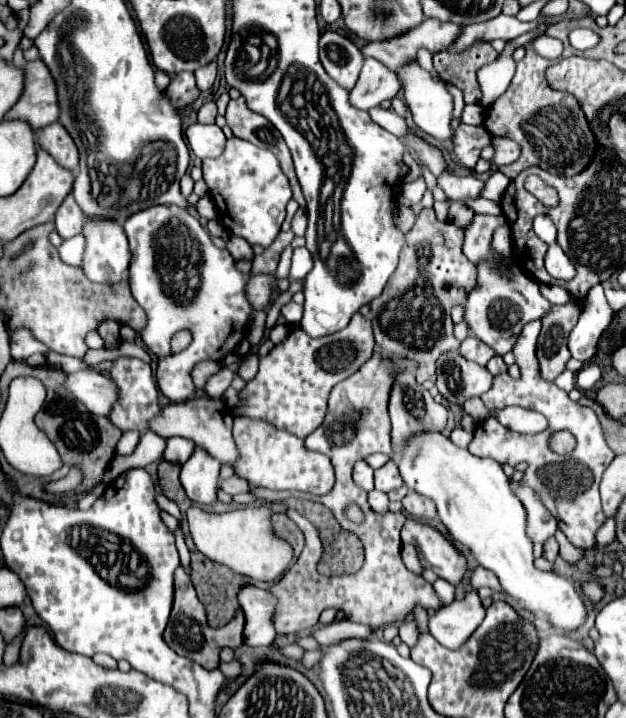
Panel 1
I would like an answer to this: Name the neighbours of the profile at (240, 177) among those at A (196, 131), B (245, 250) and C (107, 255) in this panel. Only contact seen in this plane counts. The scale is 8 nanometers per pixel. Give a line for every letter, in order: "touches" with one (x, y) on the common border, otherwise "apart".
A: touches (218, 155)
B: touches (239, 237)
C: apart

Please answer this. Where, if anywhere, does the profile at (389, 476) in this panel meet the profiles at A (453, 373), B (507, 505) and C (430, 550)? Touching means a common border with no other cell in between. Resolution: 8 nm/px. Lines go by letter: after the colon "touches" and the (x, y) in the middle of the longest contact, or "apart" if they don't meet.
A: apart
B: touches (398, 470)
C: apart

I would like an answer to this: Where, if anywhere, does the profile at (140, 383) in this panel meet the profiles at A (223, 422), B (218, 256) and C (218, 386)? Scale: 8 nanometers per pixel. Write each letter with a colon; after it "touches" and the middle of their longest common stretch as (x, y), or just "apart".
A: touches (153, 418)
B: touches (156, 383)
C: apart

